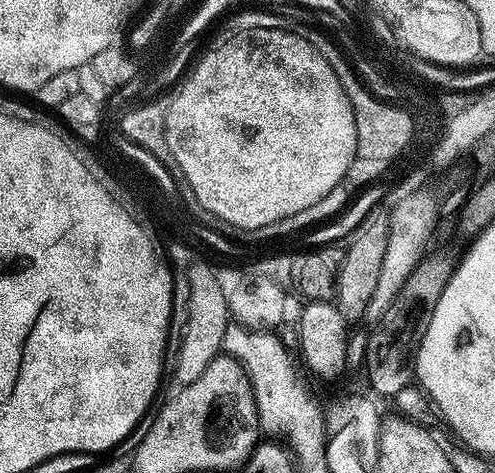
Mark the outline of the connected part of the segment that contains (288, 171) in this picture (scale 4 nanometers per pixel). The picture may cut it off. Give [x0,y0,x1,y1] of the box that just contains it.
[165,28,358,231]

